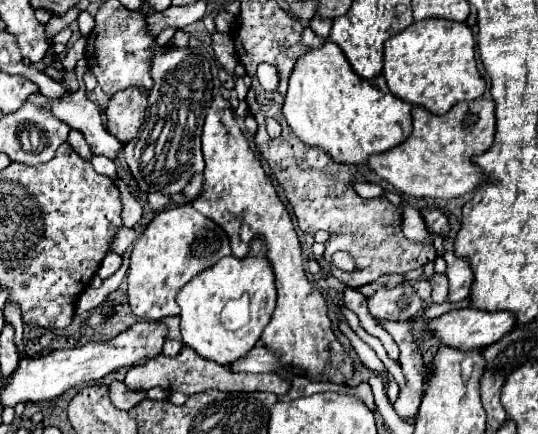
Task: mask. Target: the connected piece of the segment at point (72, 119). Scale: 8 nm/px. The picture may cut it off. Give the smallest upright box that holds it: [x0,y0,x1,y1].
[28,90,122,160]

